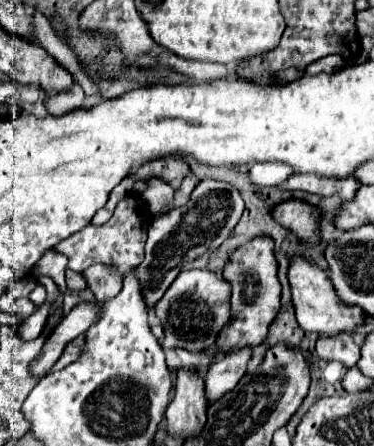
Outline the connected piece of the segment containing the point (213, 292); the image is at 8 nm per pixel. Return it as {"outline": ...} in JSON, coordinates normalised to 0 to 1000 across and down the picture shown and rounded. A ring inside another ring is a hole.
{"outline":[[[511,603],[511,608],[484,608],[463,639],[447,648],[436,670],[414,684],[414,702],[430,715],[436,729],[436,778],[441,783],[500,783],[516,791],[548,787],[575,769],[575,756],[591,747],[596,733],[612,729],[618,720],[618,688],[612,688],[612,666],[618,666],[618,639],[580,621],[559,603]]]}

